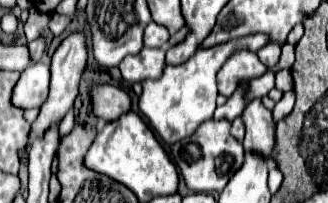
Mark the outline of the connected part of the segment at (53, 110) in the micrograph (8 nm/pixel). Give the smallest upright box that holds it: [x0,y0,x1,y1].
[26,33,86,149]

